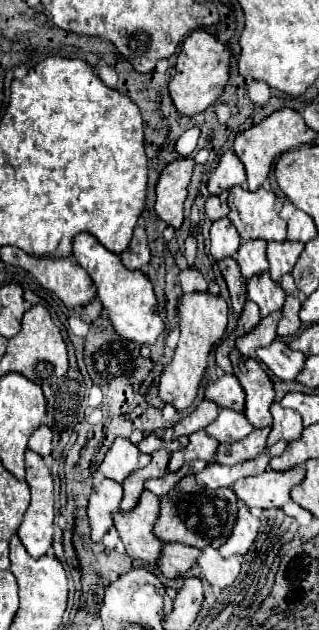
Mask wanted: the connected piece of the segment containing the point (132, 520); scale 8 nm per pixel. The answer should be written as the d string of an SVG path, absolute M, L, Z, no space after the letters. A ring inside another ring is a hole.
M150 491L142 493L138 507L130 513L114 515L116 529L126 547L126 553L132 559L138 559L148 565L156 565L162 555L162 541L154 535L154 525L160 517L160 499Z

